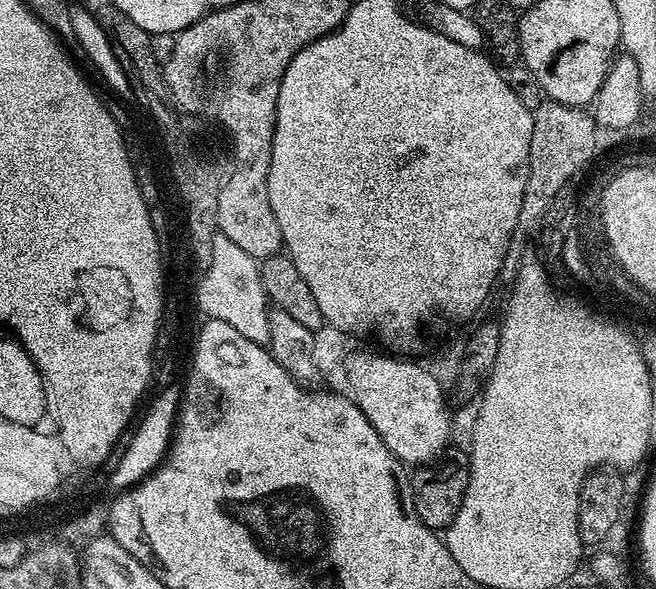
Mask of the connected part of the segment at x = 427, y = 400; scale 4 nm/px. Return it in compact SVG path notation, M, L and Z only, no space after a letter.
M356 350L351 353L349 360L349 376L356 392L354 401L366 414L366 418L369 418L370 424L390 452L396 456L397 461L408 466L423 466L439 459L447 451L445 448L450 440L452 422L446 410L446 394L438 392L436 382L422 370L408 366L408 358L398 364L393 355L381 356L375 352L365 356L362 351Z

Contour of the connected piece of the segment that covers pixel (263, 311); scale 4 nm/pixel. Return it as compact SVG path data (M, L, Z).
M216 239L215 249L212 272L209 272L200 291L204 309L208 308L208 312L216 312L216 316L224 316L224 320L231 321L238 328L244 328L244 333L248 333L255 344L267 345L270 338L270 301L264 295L259 263L250 258L246 250L228 243L225 239Z

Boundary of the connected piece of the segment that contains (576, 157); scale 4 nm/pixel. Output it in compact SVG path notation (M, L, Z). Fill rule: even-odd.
M544 100L533 111L530 140L532 166L528 169L528 180L522 198L522 210L518 216L516 238L512 242L512 248L510 248L510 254L506 258L506 266L504 266L504 278L506 280L510 280L516 272L520 246L531 241L532 232L541 226L546 212L553 204L556 196L566 184L569 185L574 180L572 172L590 156L592 146L594 146L594 136L592 124L586 116L564 110L555 101Z

